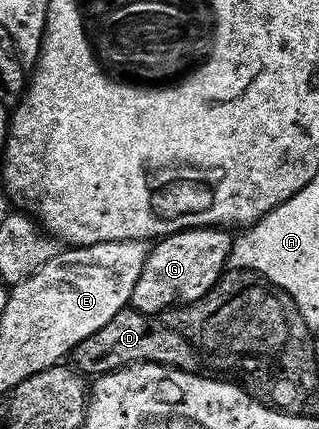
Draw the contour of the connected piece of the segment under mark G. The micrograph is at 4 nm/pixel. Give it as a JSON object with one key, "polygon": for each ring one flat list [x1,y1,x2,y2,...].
{"polygon":[[196,229,194,231,182,231,179,235,169,235,165,239,158,240,150,248,147,256,147,264,141,273,141,281,133,292,131,307,143,315,162,316,180,305,198,303,204,299,223,278,232,258,233,243,227,240,228,232,223,229]]}

